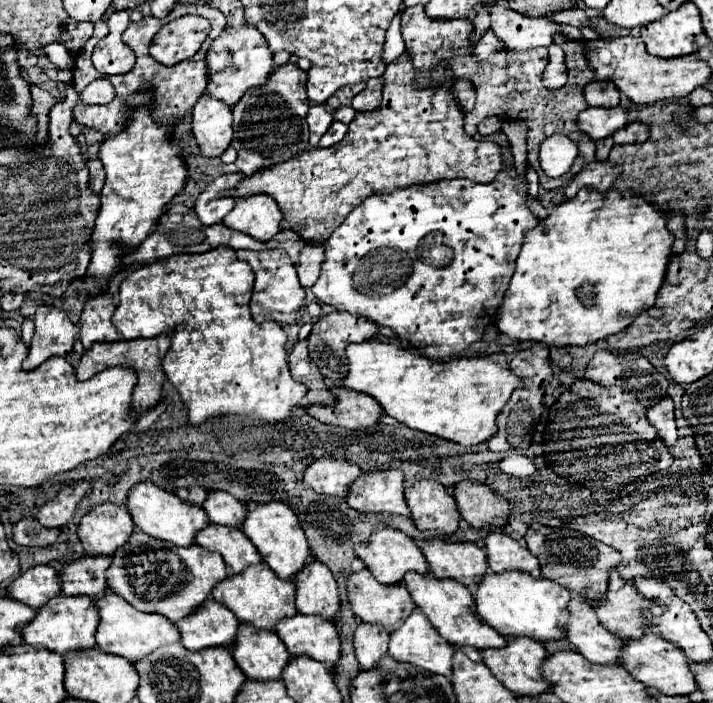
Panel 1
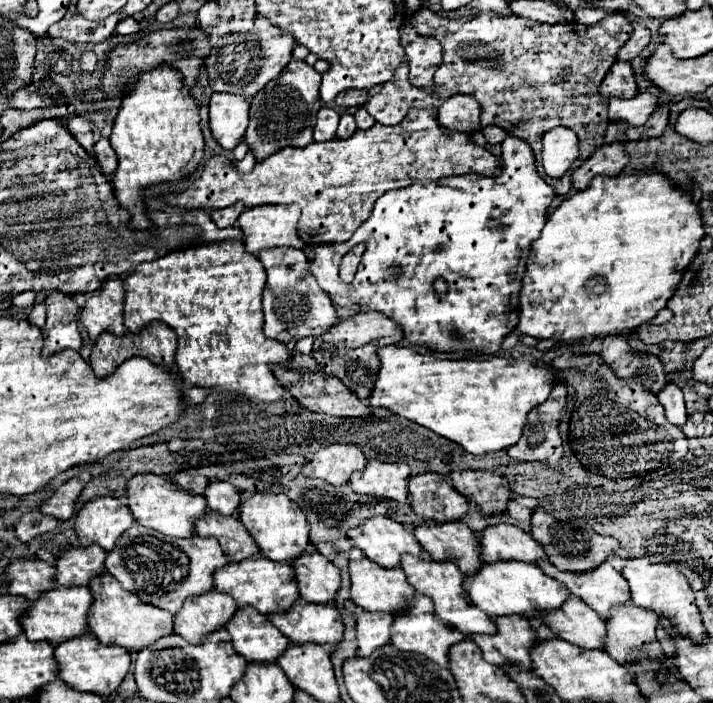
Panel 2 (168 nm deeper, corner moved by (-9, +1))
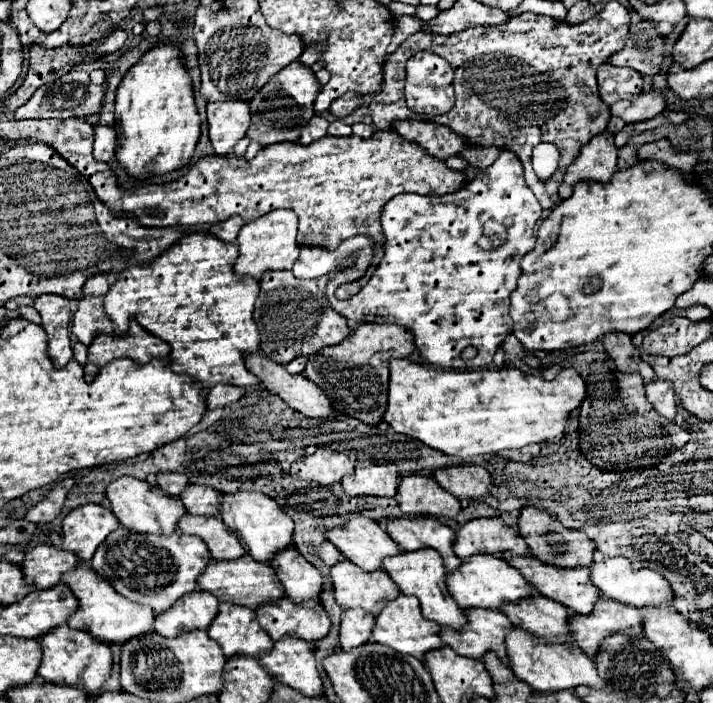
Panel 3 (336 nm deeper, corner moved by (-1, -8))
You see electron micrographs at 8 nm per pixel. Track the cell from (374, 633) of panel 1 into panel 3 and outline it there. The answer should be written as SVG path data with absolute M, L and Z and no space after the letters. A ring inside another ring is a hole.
M346 609L340 623L340 647L342 651L350 651L354 647L364 645L374 627L374 615L368 615L364 609Z

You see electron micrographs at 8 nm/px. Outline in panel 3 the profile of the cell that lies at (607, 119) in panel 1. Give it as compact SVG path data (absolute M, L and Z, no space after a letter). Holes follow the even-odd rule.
M642 93L632 101L620 101L612 105L612 115L624 119L626 123L646 121L666 109L666 99L660 93Z

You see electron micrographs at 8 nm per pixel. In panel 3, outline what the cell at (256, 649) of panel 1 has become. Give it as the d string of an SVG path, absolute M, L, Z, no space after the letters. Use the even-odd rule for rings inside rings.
M220 603L216 619L208 627L208 635L222 647L226 657L260 657L274 645L270 635L256 623L254 611L236 603Z

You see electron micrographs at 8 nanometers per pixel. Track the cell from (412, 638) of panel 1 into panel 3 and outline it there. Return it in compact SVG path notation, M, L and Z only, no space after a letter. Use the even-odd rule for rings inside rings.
M398 595L396 599L392 599L392 603L386 603L384 611L380 611L380 615L376 617L372 639L396 649L398 653L408 653L416 659L424 659L428 651L442 647L442 639L438 635L438 629L434 629L438 625L432 621L418 617L420 629L412 627L412 619L406 619L406 615L410 615L406 607L410 605L420 607L418 599L410 595Z

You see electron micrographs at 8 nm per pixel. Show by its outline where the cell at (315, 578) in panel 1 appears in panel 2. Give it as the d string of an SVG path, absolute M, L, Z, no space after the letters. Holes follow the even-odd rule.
M304 552L294 562L294 574L306 602L330 604L340 590L340 570L318 552Z

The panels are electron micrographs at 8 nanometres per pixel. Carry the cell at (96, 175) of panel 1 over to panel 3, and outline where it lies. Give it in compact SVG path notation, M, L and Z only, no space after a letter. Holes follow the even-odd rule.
M108 125L96 127L96 139L94 139L94 157L98 161L110 161L114 157L116 149L116 129Z

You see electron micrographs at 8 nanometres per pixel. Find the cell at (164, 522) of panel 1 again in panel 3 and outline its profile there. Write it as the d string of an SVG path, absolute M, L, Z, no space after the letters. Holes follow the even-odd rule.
M120 477L106 487L106 497L110 501L110 509L116 519L132 531L148 533L148 535L172 535L176 531L176 523L186 509L178 497L170 497L162 493L160 487L152 487L148 481L140 481L134 477Z

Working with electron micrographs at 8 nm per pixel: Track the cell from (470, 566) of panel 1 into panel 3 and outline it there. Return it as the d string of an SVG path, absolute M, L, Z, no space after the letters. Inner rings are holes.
M386 517L386 531L392 535L392 539L404 549L404 551L416 551L420 547L432 547L436 549L442 559L444 567L448 571L454 571L460 567L460 559L452 551L454 543L454 531L432 517L418 517L418 519L406 519L406 517Z

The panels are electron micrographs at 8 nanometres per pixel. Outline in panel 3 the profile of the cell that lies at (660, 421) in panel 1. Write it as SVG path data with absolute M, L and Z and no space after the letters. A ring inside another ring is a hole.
M654 379L646 383L646 397L652 403L652 407L664 415L666 419L674 419L676 415L676 393L670 381L666 379Z

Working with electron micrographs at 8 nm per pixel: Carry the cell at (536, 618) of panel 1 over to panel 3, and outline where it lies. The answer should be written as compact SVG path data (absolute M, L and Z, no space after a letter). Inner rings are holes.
M472 555L470 559L462 561L462 565L456 571L446 573L446 587L452 595L452 599L460 605L460 609L472 609L472 607L484 607L484 609L502 609L504 603L516 603L528 595L532 595L534 587L516 571L512 565L508 565L504 559L494 555Z

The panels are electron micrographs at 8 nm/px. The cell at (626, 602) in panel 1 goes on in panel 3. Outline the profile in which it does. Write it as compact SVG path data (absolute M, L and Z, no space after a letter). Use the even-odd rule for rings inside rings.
M504 553L504 561L514 565L514 569L518 569L524 579L528 583L532 583L542 595L562 603L564 607L576 611L576 613L590 613L594 603L600 597L600 591L592 585L590 581L590 569L560 569L560 567L552 567L548 563L540 563L540 559L536 559L534 555L512 555L512 553Z

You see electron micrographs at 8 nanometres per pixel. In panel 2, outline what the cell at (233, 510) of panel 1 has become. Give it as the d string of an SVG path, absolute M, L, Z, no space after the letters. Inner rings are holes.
M210 482L204 496L208 500L208 508L218 512L218 514L232 516L238 512L240 492L228 482Z

